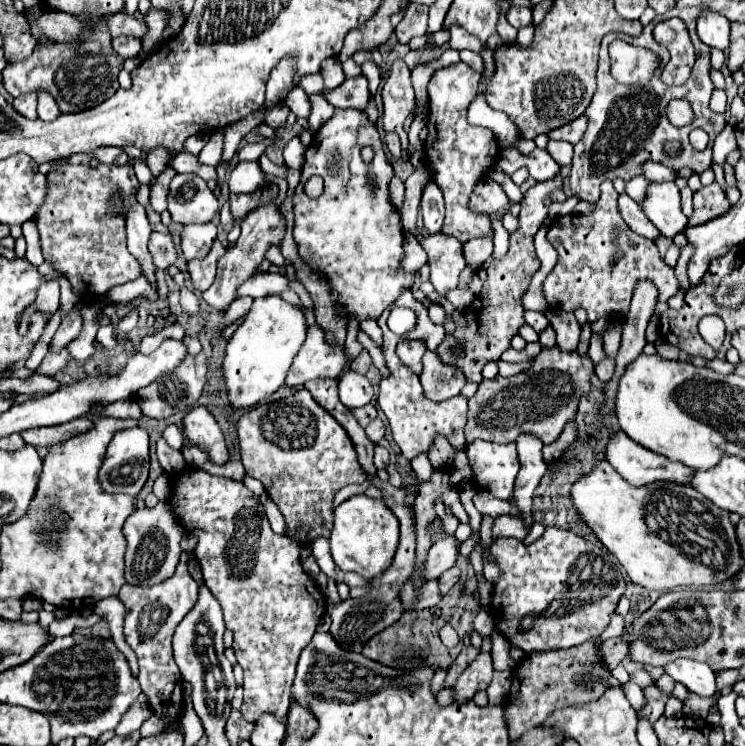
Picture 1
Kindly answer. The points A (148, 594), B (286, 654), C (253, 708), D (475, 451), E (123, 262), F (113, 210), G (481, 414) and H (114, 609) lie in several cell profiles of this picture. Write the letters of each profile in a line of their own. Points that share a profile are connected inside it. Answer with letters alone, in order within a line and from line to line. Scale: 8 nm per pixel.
A
B C
D
E F
G
H

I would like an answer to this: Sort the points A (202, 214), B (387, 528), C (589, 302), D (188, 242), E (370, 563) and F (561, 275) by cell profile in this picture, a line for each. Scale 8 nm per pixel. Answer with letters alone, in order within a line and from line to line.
A
B E
C F
D

